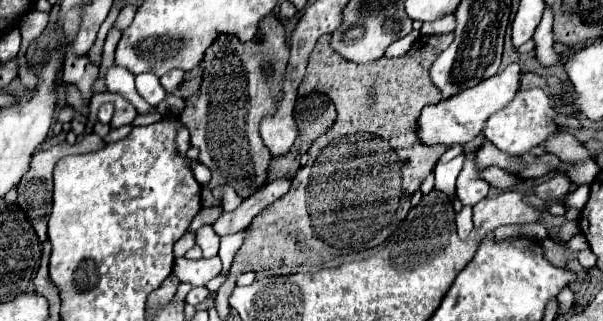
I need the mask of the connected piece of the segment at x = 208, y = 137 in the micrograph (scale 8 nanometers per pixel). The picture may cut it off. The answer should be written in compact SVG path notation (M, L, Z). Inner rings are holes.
M275 16L263 18L257 36L249 42L241 42L231 34L221 34L207 48L203 56L201 94L197 102L191 102L191 110L183 110L179 120L187 128L189 124L195 124L197 128L191 132L191 146L199 150L197 162L213 172L209 190L219 184L231 184L239 196L247 198L263 188L271 152L259 136L259 120L275 112L277 102L281 100L281 76L285 64L285 32ZM267 64L273 66L271 72L265 72Z

